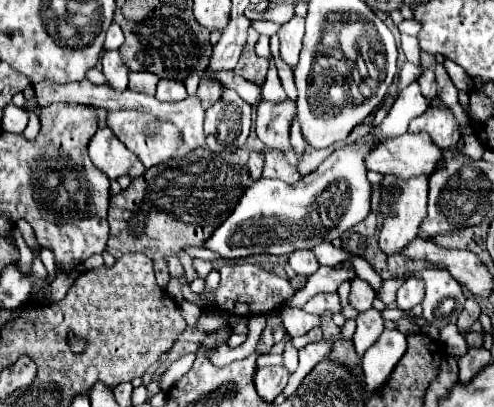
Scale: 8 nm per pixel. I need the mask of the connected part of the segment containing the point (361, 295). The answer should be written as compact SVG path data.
M352 282L349 294L349 303L359 312L372 308L375 291L367 282Z

